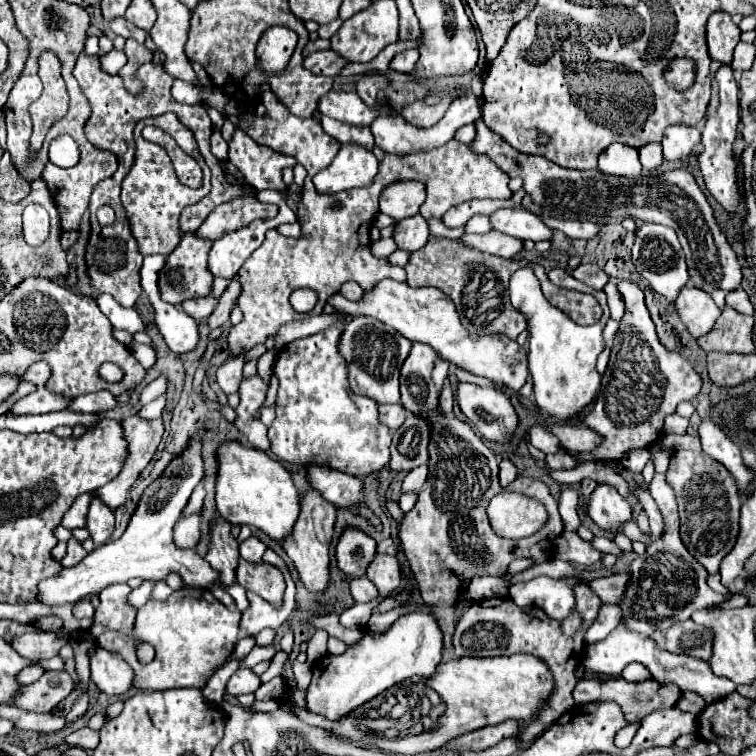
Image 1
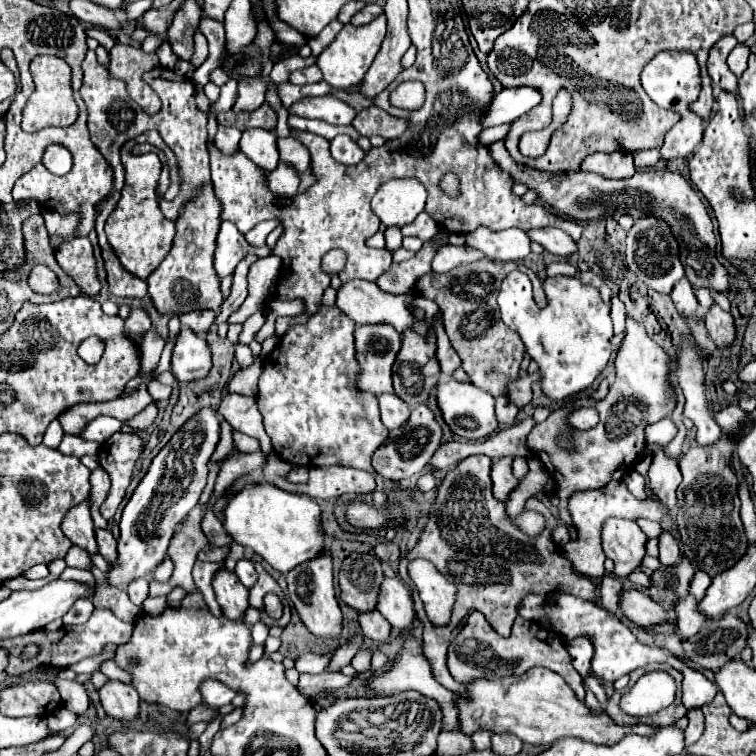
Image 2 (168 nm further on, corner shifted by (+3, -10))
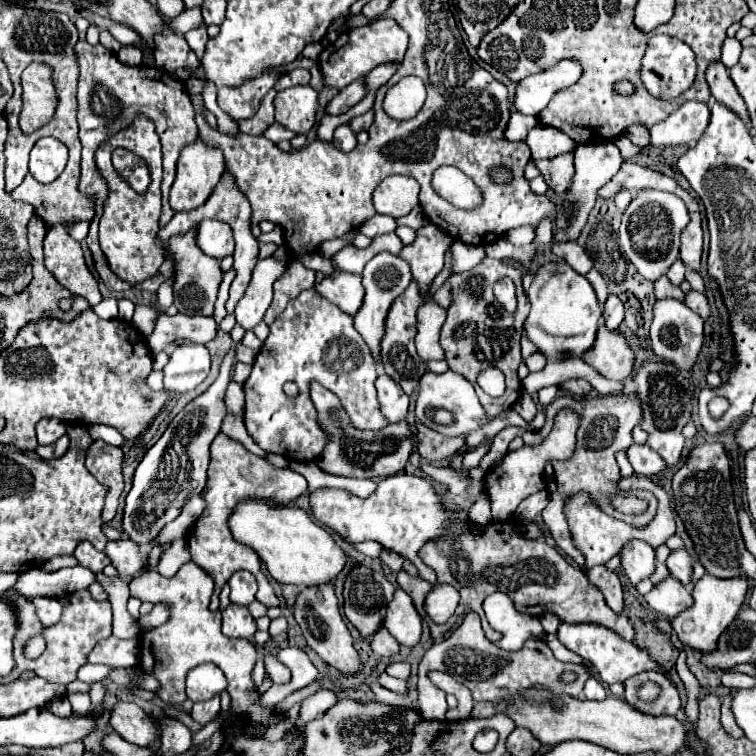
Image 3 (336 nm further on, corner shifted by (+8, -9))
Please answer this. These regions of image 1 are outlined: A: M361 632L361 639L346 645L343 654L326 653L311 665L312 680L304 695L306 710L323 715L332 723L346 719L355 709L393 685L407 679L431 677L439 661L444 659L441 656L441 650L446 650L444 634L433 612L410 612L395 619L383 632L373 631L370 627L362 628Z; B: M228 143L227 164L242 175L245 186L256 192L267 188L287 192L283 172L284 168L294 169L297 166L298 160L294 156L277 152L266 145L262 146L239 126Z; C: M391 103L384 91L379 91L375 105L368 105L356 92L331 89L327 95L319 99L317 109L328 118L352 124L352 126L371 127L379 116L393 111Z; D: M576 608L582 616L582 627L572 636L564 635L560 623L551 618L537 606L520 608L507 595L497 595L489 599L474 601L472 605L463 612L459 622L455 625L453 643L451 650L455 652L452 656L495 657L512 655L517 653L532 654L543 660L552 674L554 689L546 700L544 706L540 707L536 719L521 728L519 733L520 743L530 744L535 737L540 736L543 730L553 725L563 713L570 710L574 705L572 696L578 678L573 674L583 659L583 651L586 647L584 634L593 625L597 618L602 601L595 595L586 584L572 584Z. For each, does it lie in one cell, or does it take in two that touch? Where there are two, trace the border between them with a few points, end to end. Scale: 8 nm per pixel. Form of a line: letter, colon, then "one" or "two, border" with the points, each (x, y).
A: one
B: one
C: one
D: one

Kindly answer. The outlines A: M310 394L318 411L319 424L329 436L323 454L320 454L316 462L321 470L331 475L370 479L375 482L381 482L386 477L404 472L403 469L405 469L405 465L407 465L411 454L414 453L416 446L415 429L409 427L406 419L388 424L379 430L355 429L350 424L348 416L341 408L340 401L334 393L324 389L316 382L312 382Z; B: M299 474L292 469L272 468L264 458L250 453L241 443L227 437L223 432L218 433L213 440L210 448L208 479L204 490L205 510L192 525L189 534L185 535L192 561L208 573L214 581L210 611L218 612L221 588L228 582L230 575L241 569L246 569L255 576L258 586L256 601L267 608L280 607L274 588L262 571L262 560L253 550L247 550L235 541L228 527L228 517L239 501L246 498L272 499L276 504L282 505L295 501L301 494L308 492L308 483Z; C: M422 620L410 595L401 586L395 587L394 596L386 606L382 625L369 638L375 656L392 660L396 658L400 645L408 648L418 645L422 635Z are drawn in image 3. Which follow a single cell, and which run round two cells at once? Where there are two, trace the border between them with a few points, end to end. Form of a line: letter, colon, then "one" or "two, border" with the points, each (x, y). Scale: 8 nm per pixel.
A: one
B: one
C: two, border (382, 625), (390, 634), (400, 644)

